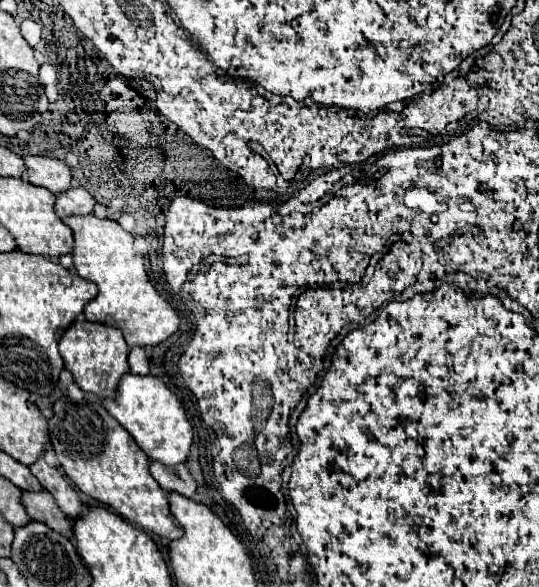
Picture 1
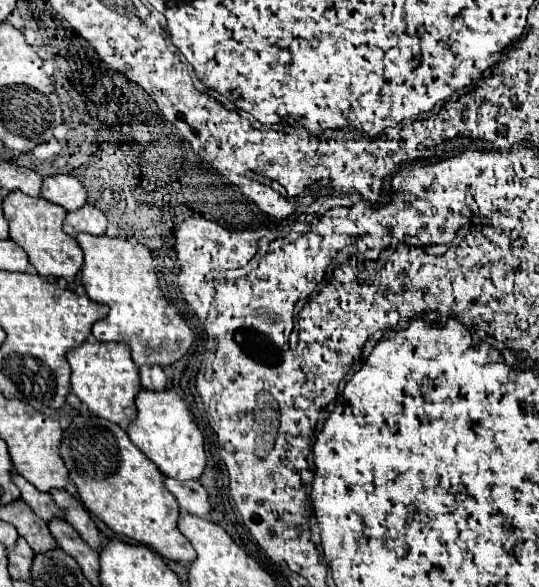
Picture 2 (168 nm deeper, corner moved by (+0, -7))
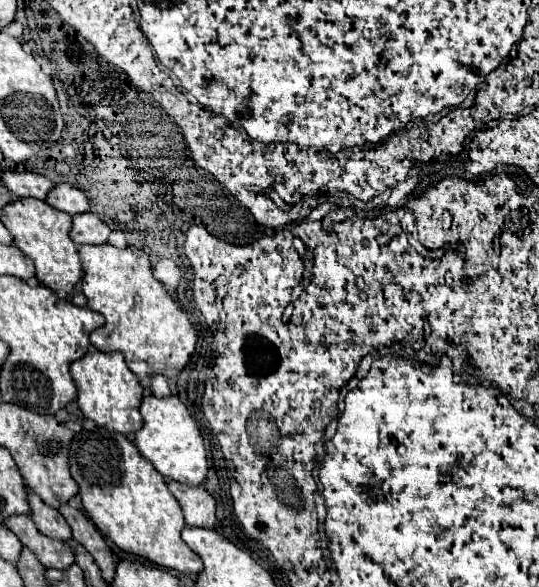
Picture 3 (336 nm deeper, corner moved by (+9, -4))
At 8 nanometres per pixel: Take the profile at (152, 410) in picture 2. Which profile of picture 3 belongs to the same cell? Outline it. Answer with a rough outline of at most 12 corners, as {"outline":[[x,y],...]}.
{"outline":[[175,395],[143,399],[135,447],[165,479],[201,485],[207,453]]}

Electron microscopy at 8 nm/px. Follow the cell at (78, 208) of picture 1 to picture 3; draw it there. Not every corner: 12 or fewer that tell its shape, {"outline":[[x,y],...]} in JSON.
{"outline":[[95,215],[73,217],[77,245],[103,245],[111,229]]}

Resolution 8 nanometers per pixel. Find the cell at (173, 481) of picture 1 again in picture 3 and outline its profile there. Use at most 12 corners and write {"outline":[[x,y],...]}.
{"outline":[[171,481],[189,527],[215,527],[215,499],[203,485]]}

